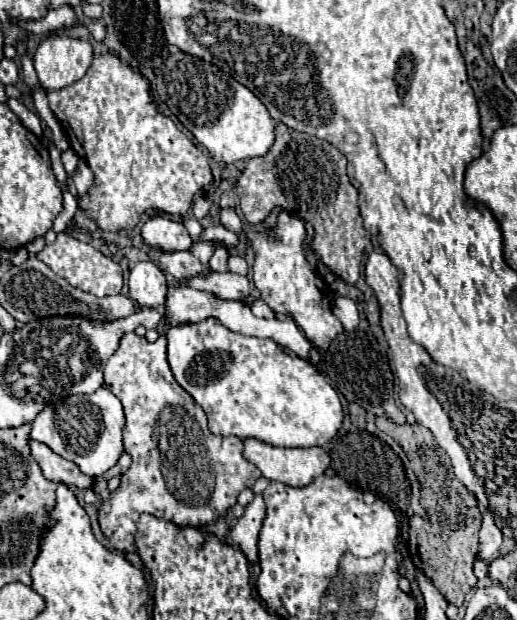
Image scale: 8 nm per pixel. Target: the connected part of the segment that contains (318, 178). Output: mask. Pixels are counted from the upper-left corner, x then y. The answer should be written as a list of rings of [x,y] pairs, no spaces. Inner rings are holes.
[[[276,124],[274,134],[274,144],[264,156],[246,160],[246,168],[236,184],[246,220],[258,224],[278,206],[312,224],[312,248],[316,254],[346,284],[356,284],[362,256],[370,246],[370,234],[364,230],[358,212],[358,190],[346,176],[346,156],[330,142],[290,130],[284,124]]]

